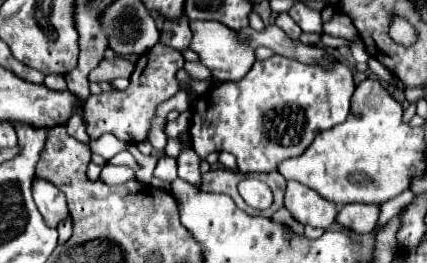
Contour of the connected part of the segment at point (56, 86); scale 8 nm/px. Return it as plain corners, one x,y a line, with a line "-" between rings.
49,74
44,79
44,84
56,91
63,91
67,89
67,83
64,76
56,75
56,74

